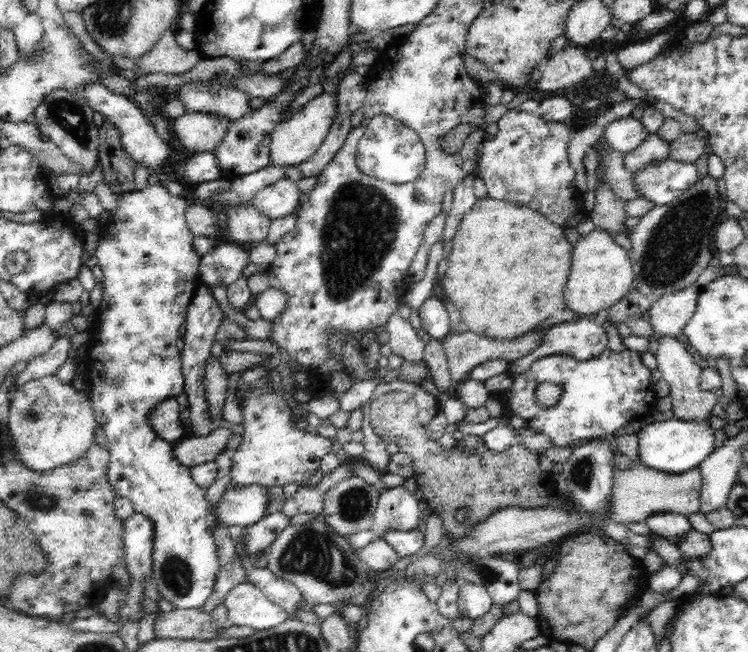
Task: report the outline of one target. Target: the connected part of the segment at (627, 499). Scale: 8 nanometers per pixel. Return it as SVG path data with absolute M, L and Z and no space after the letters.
M632 463L627 469L615 471L613 476L613 487L612 487L612 494L611 494L611 505L609 506L609 509L607 510L606 514L602 514L607 516L607 520L610 521L610 523L618 523L618 524L632 524L632 523L646 523L646 518L650 518L652 514L662 514L664 512L671 512L672 514L681 514L685 517L690 516L690 514L696 514L697 512L700 512L700 495L701 495L701 486L702 486L702 475L700 472L699 467L692 468L692 470L687 470L686 472L680 473L680 474L674 474L674 473L664 473L660 470L654 470L652 468L648 468L644 465L641 465L640 463Z

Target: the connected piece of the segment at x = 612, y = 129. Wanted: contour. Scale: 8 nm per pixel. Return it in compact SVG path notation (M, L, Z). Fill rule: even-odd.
M626 116L610 122L603 132L603 138L607 140L612 150L626 154L644 142L650 133L644 128L641 120Z

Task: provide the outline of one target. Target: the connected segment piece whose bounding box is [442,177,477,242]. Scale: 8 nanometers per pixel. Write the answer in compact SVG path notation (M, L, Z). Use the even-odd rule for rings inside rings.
M472 177L466 178L453 189L454 202L452 203L451 210L446 214L447 219L442 236L444 242L452 241L456 230L458 230L458 224L462 222L462 218L472 210L472 206L477 202L473 186L475 179Z

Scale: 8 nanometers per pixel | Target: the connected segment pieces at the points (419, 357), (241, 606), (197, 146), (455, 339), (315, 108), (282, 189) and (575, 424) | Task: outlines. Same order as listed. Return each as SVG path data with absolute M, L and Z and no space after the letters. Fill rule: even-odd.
M396 310L390 314L386 330L390 333L387 344L390 345L392 353L402 356L408 362L420 364L424 361L424 342L409 320L404 320Z
M251 583L234 586L223 599L232 626L250 626L266 630L288 619L286 611L274 604Z
M186 112L172 121L174 142L196 153L213 151L228 132L230 123L210 113Z
M471 331L464 333L450 332L446 337L440 339L440 341L442 341L442 346L447 356L451 384L456 387L468 377L468 372L471 372L472 368L484 364L487 360L506 359L513 361L526 356L526 354L530 354L532 350L536 350L536 346L540 344L540 340L544 336L544 331L531 331L520 338L498 340L497 338L488 338Z
M327 92L308 101L305 106L302 106L296 114L292 114L290 119L282 121L276 128L274 134L271 135L270 156L271 165L281 169L286 169L287 166L302 164L308 160L324 142L324 139L329 134L334 118L338 114L338 98L333 98Z
M287 177L264 188L253 199L252 203L258 210L262 211L264 216L274 220L288 216L290 212L295 212L303 198L296 182L292 182Z
M608 348L603 350L600 356L587 361L581 361L566 354L551 354L535 360L526 372L512 373L511 376L512 386L508 390L495 392L494 398L508 410L509 414L518 415L526 420L527 427L548 434L553 446L572 446L587 439L604 439L608 434L616 434L616 430L620 430L628 422L651 413L659 399L652 384L652 371L644 364L638 350L625 349L618 353ZM541 382L562 385L564 392L556 406L542 408L536 404L535 390Z

